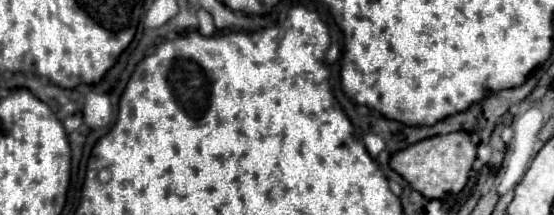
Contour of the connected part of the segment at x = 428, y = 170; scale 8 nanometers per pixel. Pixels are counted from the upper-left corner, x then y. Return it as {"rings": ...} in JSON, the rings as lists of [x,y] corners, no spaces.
{"rings":[[[465,130],[439,134],[415,142],[391,156],[391,168],[403,176],[413,190],[421,192],[425,198],[443,198],[445,194],[459,194],[469,178],[469,170],[477,158],[477,146]]]}

